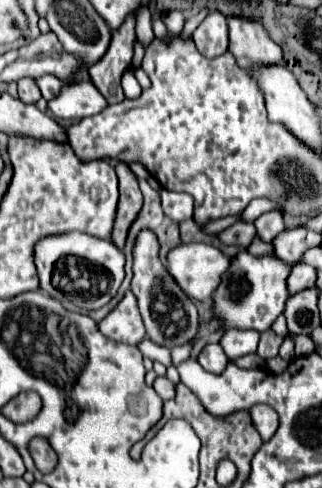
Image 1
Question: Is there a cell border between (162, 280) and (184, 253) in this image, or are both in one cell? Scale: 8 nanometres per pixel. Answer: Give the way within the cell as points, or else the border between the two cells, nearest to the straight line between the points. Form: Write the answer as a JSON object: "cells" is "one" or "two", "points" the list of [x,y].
{"cells":"two","points":[[165,264],[169,274],[173,276],[181,290],[192,301],[197,302],[197,304]]}

